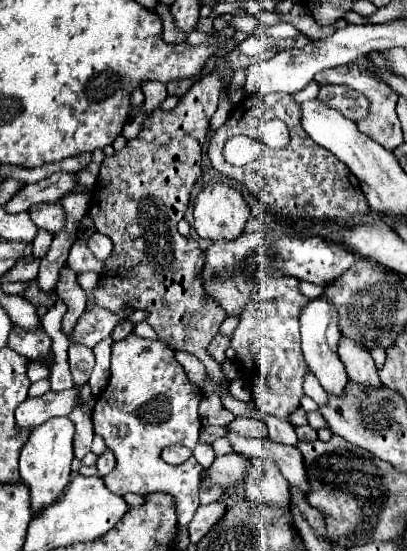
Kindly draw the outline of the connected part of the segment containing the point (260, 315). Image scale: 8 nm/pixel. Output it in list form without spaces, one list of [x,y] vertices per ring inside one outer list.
[[[265,278],[251,302],[243,308],[241,322],[231,336],[230,347],[237,350],[239,358],[251,358],[256,366],[257,382],[253,385],[255,406],[269,416],[289,420],[299,408],[303,392],[303,378],[309,372],[301,354],[299,314],[307,304],[307,296],[299,290],[297,278]]]

